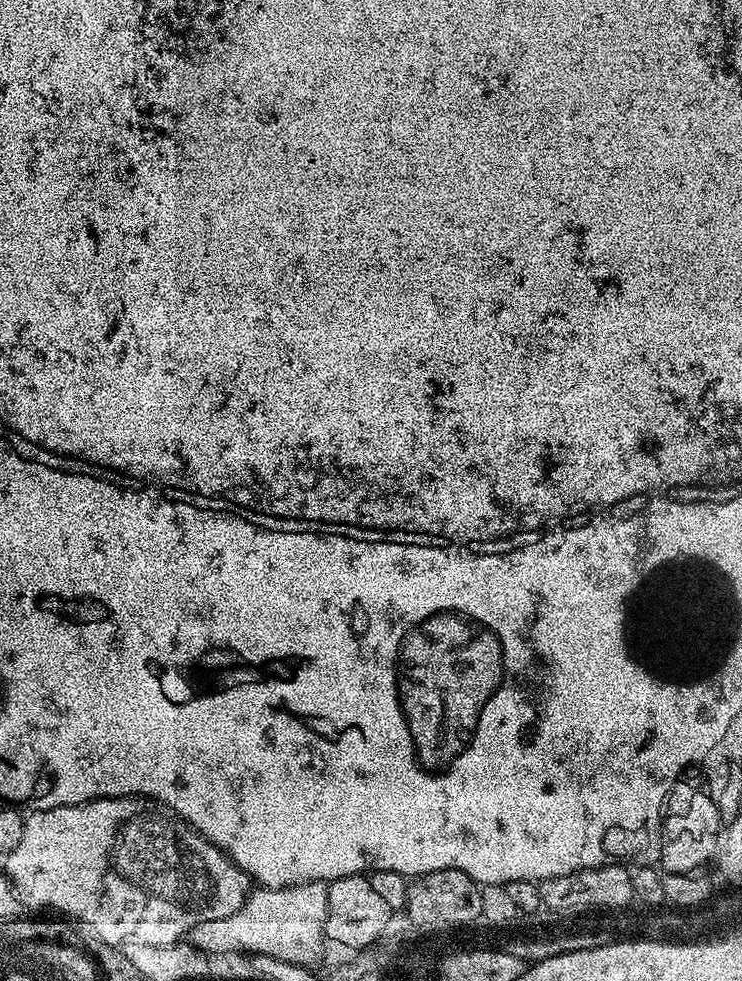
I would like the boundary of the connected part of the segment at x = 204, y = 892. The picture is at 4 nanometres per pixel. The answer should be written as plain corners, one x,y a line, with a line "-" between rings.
119,796
118,798
102,798
101,800
88,800
85,804
75,804
74,806
58,806
57,808
51,808
50,810
42,810
41,812
29,811
25,815
24,821
26,822
26,830
22,834
19,845
13,850
13,852
6,857
3,861
4,868
3,871
6,873
9,882
16,888
16,892
20,896
21,905
27,906
30,903
30,898
32,896
38,896
44,898
46,894
46,902
50,902
50,910
56,914
62,914
58,912
65,912
68,916
73,916
76,920
81,920
88,928
93,928
96,931
95,935
97,937
103,937
107,941
113,941
116,944
122,943
146,943
156,946
167,946
167,945
177,945
181,943
189,935
192,928
198,926
202,922
213,921
214,919
227,918
230,914
234,914
235,911
239,910
244,904
244,900
250,895
250,877
244,873
241,868
234,861
229,860
228,856
222,849
218,846
214,846
204,837
201,832
196,832
192,829
185,820
180,819
180,815
177,812
172,812
164,804
159,804
157,800
151,800
148,796

